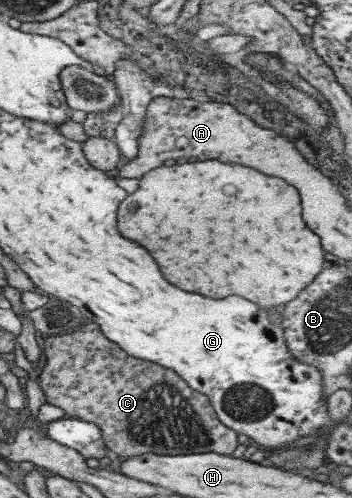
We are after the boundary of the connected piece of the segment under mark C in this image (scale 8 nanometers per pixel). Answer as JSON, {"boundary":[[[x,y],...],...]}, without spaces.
{"boundary":[[[90,322],[73,333],[49,336],[44,346],[46,365],[38,380],[46,402],[63,408],[69,417],[84,419],[100,426],[107,448],[113,453],[129,458],[139,457],[145,452],[167,456],[203,452],[231,455],[237,450],[238,432],[220,419],[206,394],[190,387],[174,370],[129,356],[128,352],[106,338],[95,322]]]}

